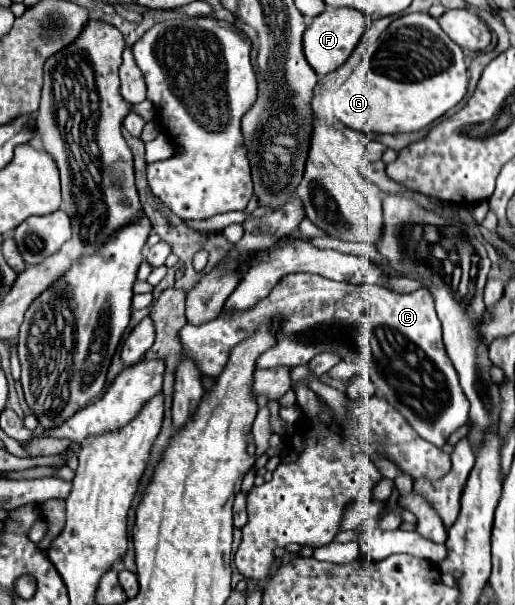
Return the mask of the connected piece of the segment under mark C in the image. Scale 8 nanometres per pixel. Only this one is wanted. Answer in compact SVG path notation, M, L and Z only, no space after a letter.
M310 273L284 275L284 279L280 279L280 283L270 291L270 295L264 297L260 303L256 303L252 309L246 309L246 311L222 309L216 319L204 325L188 323L180 331L182 351L184 355L196 361L196 365L202 369L204 375L216 377L224 369L230 349L242 339L246 339L248 335L252 335L252 331L256 331L262 323L266 323L266 319L270 319L272 315L276 317L278 313L284 315L278 341L272 349L260 355L258 369L270 369L278 365L290 365L290 367L304 365L318 353L334 351L344 361L354 361L362 365L362 369L366 369L366 373L374 381L376 393L384 395L388 403L392 403L392 407L396 407L404 415L404 419L412 425L412 429L426 441L434 443L436 447L446 445L448 437L468 421L468 399L458 383L456 369L444 351L440 321L434 311L432 293L428 289L418 289L414 293L396 293L396 291L374 287L374 285L336 283L336 281L324 279L320 275L310 275Z

